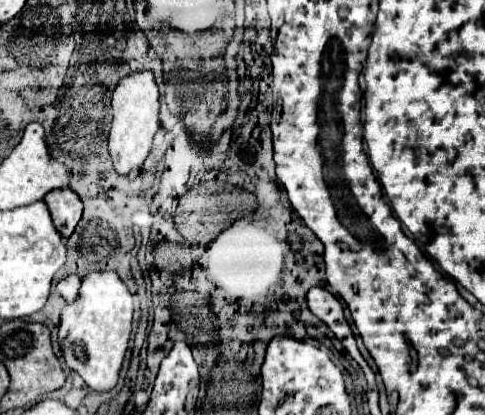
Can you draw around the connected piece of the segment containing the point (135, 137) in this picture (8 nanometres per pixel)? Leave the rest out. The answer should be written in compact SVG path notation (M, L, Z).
M142 71L122 79L114 89L112 109L114 109L114 119L112 119L108 143L110 143L114 169L120 175L128 175L130 171L146 171L144 163L152 151L154 135L160 129L160 121L158 121L160 103L158 103L158 87L154 75L150 71Z

